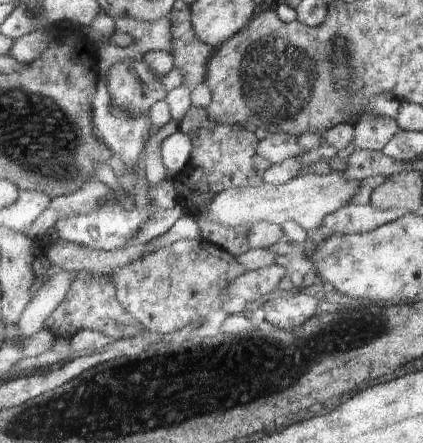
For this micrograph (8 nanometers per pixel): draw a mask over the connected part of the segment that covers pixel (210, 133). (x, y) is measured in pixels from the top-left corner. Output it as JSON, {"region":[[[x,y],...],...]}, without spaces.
{"region":[[[192,106],[187,110],[185,116],[179,121],[179,131],[187,133],[193,141],[193,160],[191,164],[180,173],[176,179],[179,181],[178,204],[183,206],[185,214],[191,214],[198,219],[201,212],[208,213],[209,205],[213,199],[227,189],[258,187],[266,182],[261,172],[256,167],[256,156],[258,154],[260,140],[255,136],[251,127],[240,124],[222,125],[209,118],[205,108]]]}

